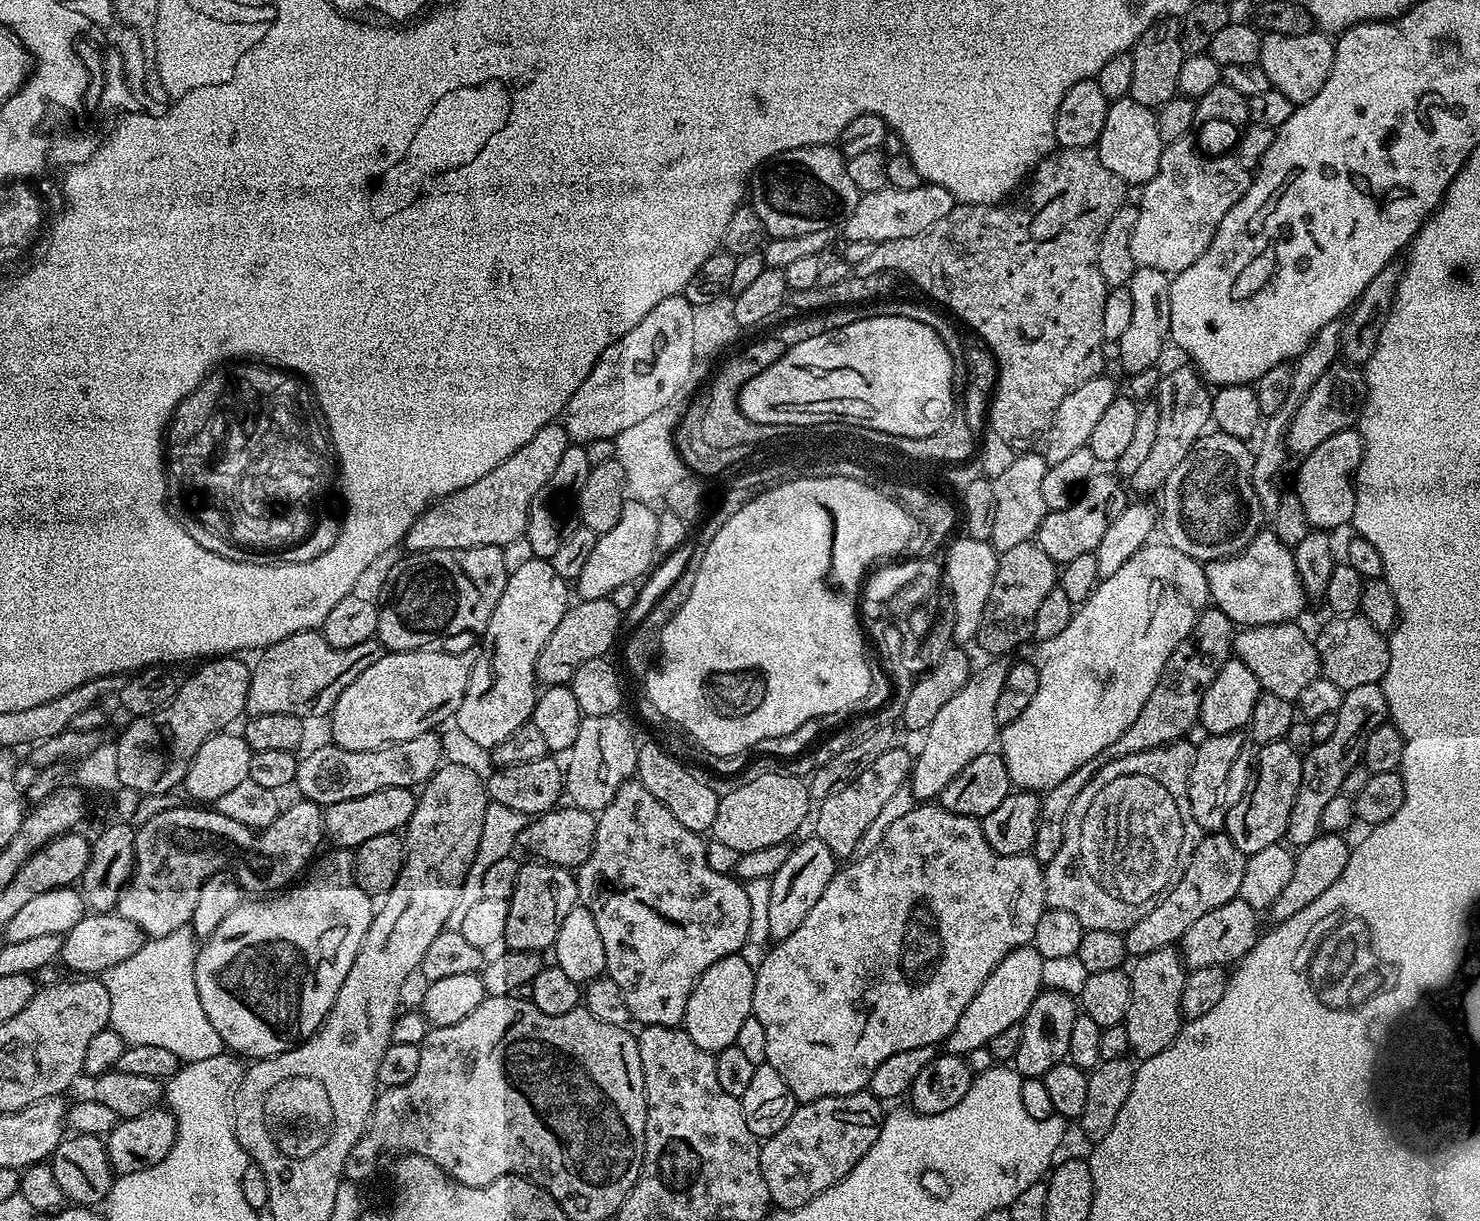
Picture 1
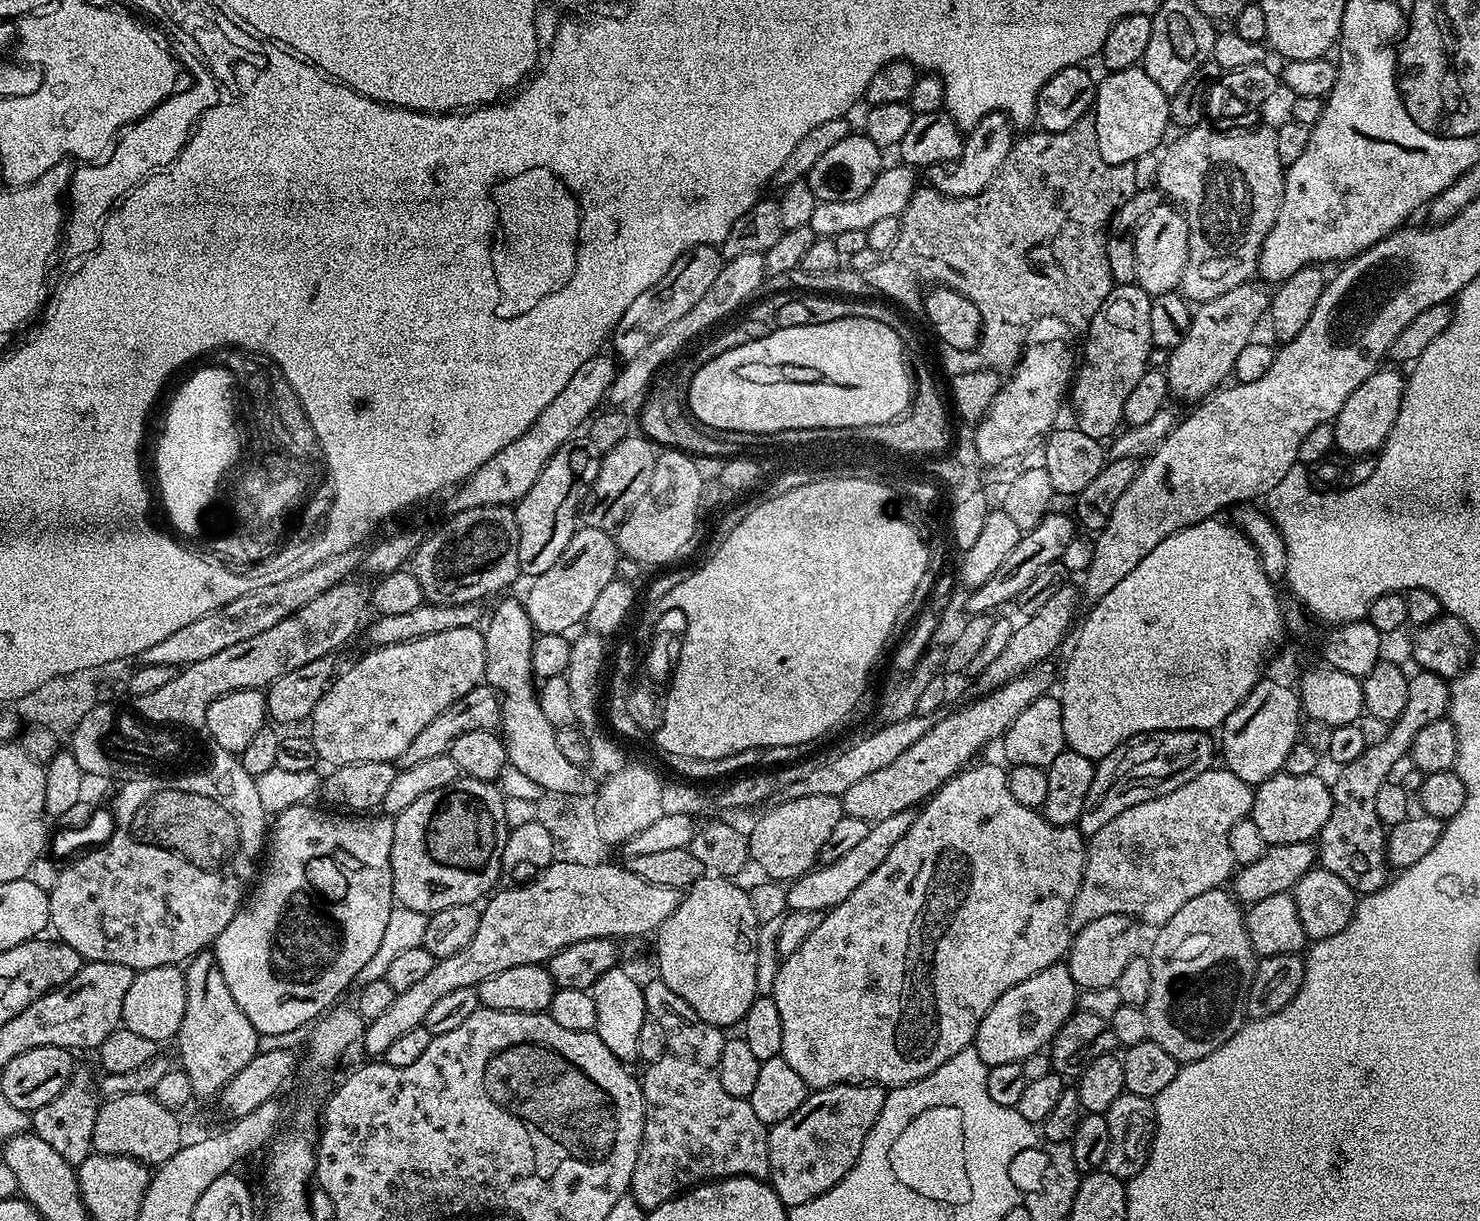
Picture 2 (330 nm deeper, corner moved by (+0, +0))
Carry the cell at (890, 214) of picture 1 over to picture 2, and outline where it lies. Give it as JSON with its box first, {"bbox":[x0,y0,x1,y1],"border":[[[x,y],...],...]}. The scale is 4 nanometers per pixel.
{"bbox":[927,112,1014,200],"border":[[[991,112],[981,118],[967,133],[962,154],[956,160],[945,164],[935,164],[927,169],[927,183],[944,196],[951,196],[953,200],[977,196],[1002,170],[1006,158],[1010,154],[1014,143],[1014,125],[1005,112]]]}

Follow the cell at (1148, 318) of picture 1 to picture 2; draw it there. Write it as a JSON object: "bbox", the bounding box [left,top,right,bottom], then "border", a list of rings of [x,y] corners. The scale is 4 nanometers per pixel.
{"bbox":[1134,202,1190,296],"border":[[[1162,202],[1149,216],[1139,221],[1140,229],[1135,229],[1134,232],[1136,283],[1142,290],[1146,290],[1149,296],[1175,292],[1179,289],[1190,250],[1188,221],[1188,217],[1179,207],[1168,202]]]}

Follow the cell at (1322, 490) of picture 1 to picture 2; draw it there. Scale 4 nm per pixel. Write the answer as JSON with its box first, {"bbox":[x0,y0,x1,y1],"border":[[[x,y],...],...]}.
{"bbox":[1332,367,1406,458],"border":[[[1381,367],[1346,402],[1342,402],[1342,410],[1338,410],[1335,421],[1332,424],[1336,448],[1345,452],[1345,457],[1355,458],[1379,453],[1383,448],[1394,422],[1398,418],[1398,410],[1402,404],[1402,394],[1406,383],[1403,375],[1395,372],[1395,367]]]}

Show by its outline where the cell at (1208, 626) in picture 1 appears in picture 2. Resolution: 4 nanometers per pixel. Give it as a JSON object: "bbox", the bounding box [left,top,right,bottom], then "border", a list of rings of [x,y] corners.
{"bbox":[1083,730,1218,826],"border":[[[1174,730],[1173,732],[1144,732],[1110,750],[1096,764],[1094,782],[1090,782],[1090,790],[1084,802],[1083,823],[1096,826],[1102,818],[1115,813],[1121,807],[1124,795],[1127,806],[1136,806],[1147,800],[1158,798],[1162,794],[1170,794],[1170,790],[1178,790],[1186,786],[1200,772],[1213,767],[1218,756],[1218,748],[1208,732],[1195,730]]]}

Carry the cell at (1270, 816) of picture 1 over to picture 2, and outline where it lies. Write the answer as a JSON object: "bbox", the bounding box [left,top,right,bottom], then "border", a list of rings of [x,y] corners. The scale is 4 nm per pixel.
{"bbox":[1250,770,1332,845],"border":[[[1283,770],[1255,785],[1250,818],[1265,845],[1306,844],[1315,841],[1332,813],[1332,789],[1320,774],[1295,776]]]}

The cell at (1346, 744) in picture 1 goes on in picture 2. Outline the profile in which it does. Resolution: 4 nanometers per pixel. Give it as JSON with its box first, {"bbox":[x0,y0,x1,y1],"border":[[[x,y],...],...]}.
{"bbox":[1318,670,1449,892],"border":[[[1420,670],[1415,674],[1417,676],[1413,675],[1408,681],[1406,710],[1389,723],[1386,738],[1377,745],[1368,746],[1358,758],[1354,758],[1354,762],[1339,769],[1340,777],[1331,785],[1332,813],[1318,837],[1319,867],[1330,870],[1330,874],[1338,874],[1338,878],[1353,886],[1368,884],[1368,892],[1377,892],[1390,879],[1390,868],[1386,863],[1386,826],[1372,810],[1378,786],[1393,775],[1392,767],[1411,753],[1418,730],[1448,715],[1449,681],[1433,672]]]}

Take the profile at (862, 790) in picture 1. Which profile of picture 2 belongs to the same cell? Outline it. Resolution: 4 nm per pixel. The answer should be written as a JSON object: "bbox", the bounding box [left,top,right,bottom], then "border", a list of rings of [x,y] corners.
{"bbox":[842,666,1052,826],"border":[[[1037,666],[1032,671],[1024,672],[1010,682],[1006,682],[1001,688],[983,693],[976,698],[980,700],[974,701],[973,704],[968,704],[965,708],[950,713],[949,716],[941,715],[939,717],[941,720],[937,719],[932,728],[926,730],[926,734],[922,734],[922,738],[918,738],[918,742],[914,742],[914,746],[909,746],[900,757],[894,758],[894,762],[890,762],[890,766],[882,766],[882,770],[874,770],[874,774],[870,774],[867,778],[861,778],[860,781],[854,782],[854,786],[850,786],[850,790],[846,790],[846,794],[842,798],[844,815],[862,818],[871,826],[882,822],[882,818],[890,818],[890,814],[905,812],[921,805],[929,796],[935,794],[951,776],[955,776],[957,772],[975,761],[977,759],[976,752],[982,751],[991,740],[999,741],[1003,737],[1004,731],[1014,722],[1014,718],[1018,718],[1018,714],[1022,714],[1022,710],[1026,710],[1026,706],[1030,706],[1030,702],[1034,702],[1049,691],[1048,683],[1051,682],[1052,676],[1048,672],[1043,672],[1044,670],[1043,667]]]}

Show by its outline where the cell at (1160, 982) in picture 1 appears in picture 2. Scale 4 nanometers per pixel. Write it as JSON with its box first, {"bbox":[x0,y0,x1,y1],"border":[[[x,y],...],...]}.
{"bbox":[1142,887,1258,1062],"border":[[[1218,887],[1214,890],[1206,890],[1206,894],[1198,894],[1198,898],[1190,898],[1190,902],[1186,902],[1186,906],[1182,906],[1182,910],[1178,910],[1178,914],[1174,914],[1174,918],[1170,918],[1164,924],[1159,925],[1157,932],[1160,933],[1157,934],[1156,941],[1152,944],[1152,952],[1150,951],[1148,956],[1150,962],[1150,998],[1142,1007],[1148,1019],[1148,1039],[1158,1046],[1162,1046],[1162,1050],[1166,1050],[1166,1054],[1173,1056],[1178,1062],[1206,1058],[1206,1054],[1218,1050],[1218,1046],[1225,1044],[1246,1023],[1244,1000],[1248,996],[1248,987],[1256,973],[1258,957],[1244,925],[1245,915],[1245,909],[1240,901],[1232,895],[1231,891]]]}

